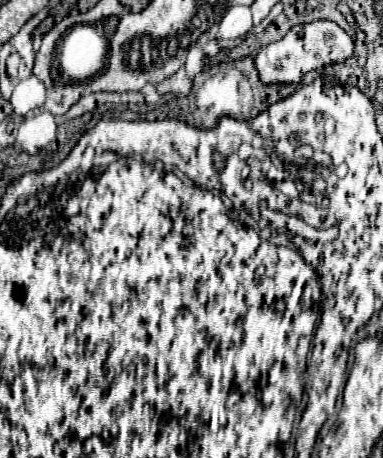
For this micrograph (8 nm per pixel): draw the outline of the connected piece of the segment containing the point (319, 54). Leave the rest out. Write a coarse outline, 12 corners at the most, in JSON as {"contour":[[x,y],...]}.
{"contour":[[328,20],[294,26],[256,54],[264,84],[302,76],[354,52]]}

